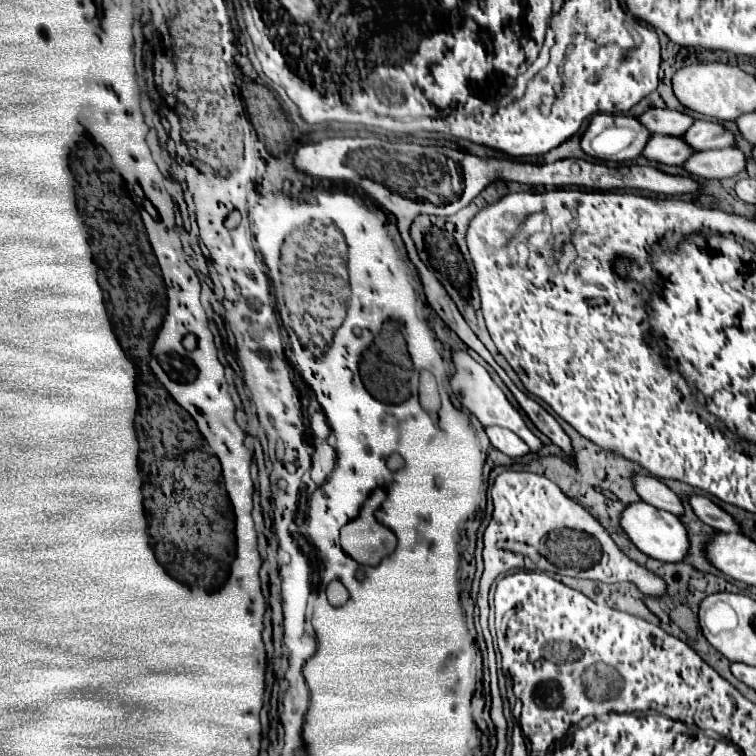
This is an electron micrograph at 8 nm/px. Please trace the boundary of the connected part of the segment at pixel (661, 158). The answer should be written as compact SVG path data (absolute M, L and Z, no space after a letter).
M652 136L642 150L642 156L648 162L658 162L666 166L680 166L694 150L682 142L682 138L666 138L666 136Z

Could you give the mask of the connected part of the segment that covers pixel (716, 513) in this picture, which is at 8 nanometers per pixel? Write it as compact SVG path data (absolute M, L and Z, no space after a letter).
M688 494L686 498L688 506L692 508L692 512L708 526L712 526L714 530L724 530L724 532L740 532L738 524L732 520L732 516L728 516L720 506L716 506L712 500L708 500L706 496L700 494Z

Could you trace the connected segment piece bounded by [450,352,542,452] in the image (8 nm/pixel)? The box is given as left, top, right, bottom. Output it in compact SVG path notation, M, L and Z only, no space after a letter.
M452 352L452 360L454 360L454 366L456 366L456 372L450 378L450 386L452 386L452 392L456 394L456 398L460 400L460 404L470 414L474 414L484 426L502 426L502 428L508 428L514 434L518 434L530 446L532 452L536 452L542 446L542 442L528 430L528 426L524 424L520 412L508 402L508 398L504 396L504 392L500 390L500 386L496 386L496 382L490 378L490 374L466 352Z

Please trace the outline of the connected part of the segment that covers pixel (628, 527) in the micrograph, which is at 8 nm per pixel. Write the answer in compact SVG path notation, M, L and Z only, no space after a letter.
M642 500L630 502L620 512L620 528L628 534L628 538L634 542L634 546L640 552L644 552L656 560L680 562L688 552L688 534L686 534L686 528L682 526L682 522L674 514L654 508Z

